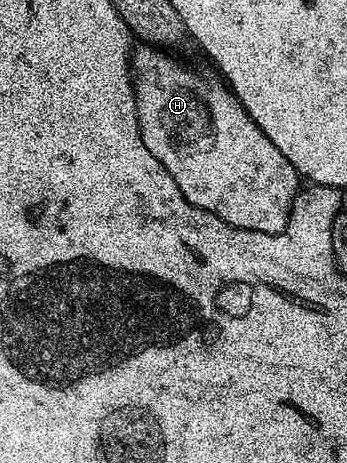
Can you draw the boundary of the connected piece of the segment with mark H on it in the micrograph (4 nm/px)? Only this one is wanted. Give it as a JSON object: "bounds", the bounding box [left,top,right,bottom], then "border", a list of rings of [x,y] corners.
{"bounds":[131,47,301,233],"border":[[[154,47],[136,48],[131,55],[131,82],[135,88],[135,114],[139,120],[141,139],[145,143],[145,147],[149,147],[153,159],[157,159],[157,163],[161,163],[161,167],[165,167],[165,171],[169,171],[169,175],[173,175],[173,183],[177,183],[177,187],[181,187],[181,195],[185,195],[185,199],[189,199],[189,203],[217,215],[222,221],[238,229],[261,231],[262,233],[285,231],[291,218],[291,204],[295,202],[295,195],[301,188],[300,175],[293,167],[293,163],[289,163],[289,159],[285,159],[285,155],[281,155],[281,151],[277,151],[277,147],[273,147],[273,143],[269,143],[265,131],[261,131],[261,127],[257,127],[257,123],[253,123],[253,119],[247,114],[245,107],[237,100],[235,94],[227,88],[222,80],[212,77],[198,77],[189,66],[182,65],[170,52]]]}

